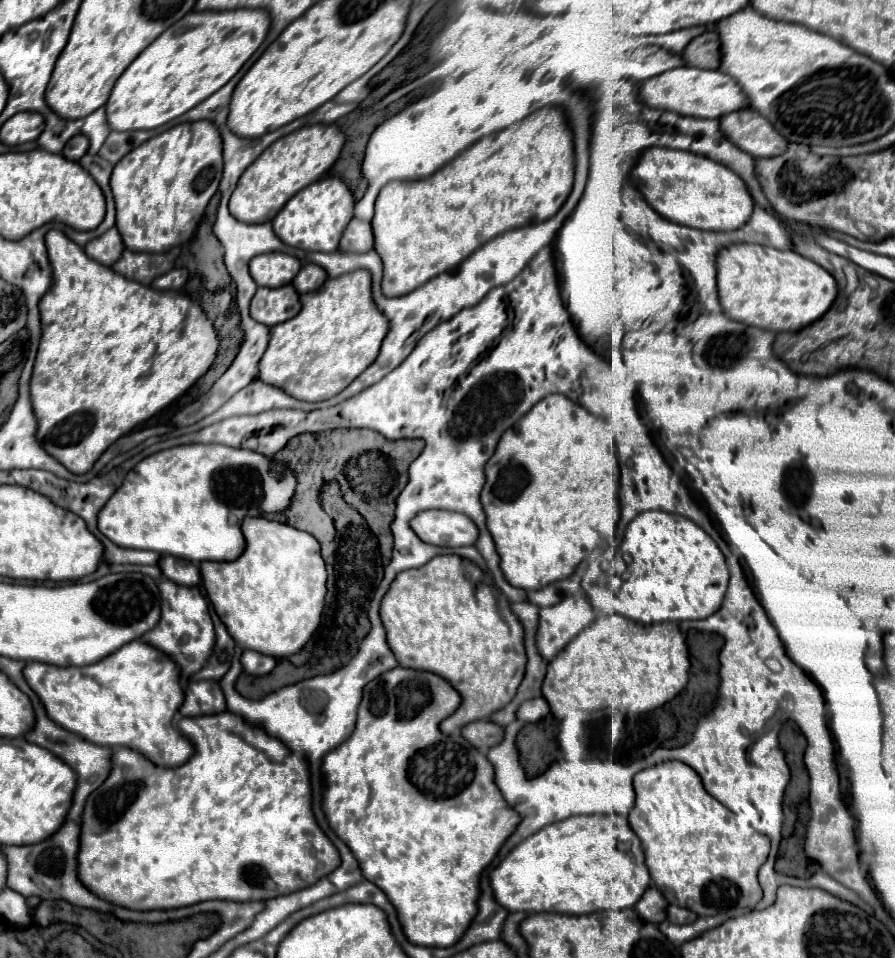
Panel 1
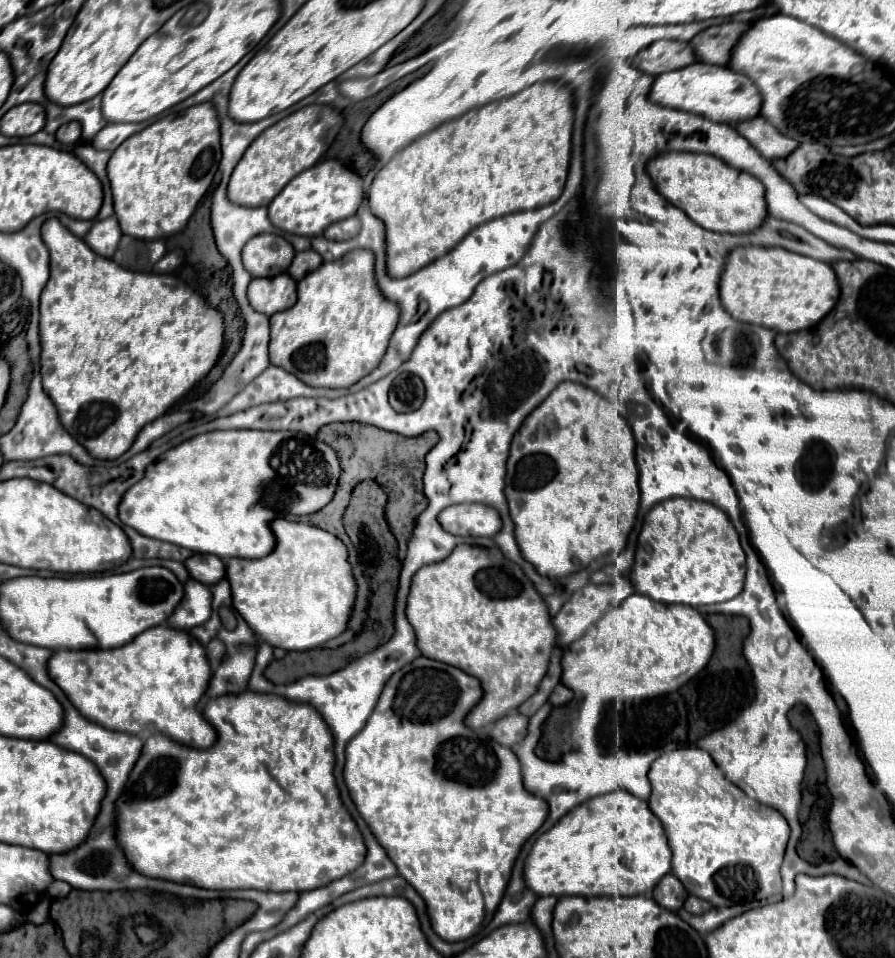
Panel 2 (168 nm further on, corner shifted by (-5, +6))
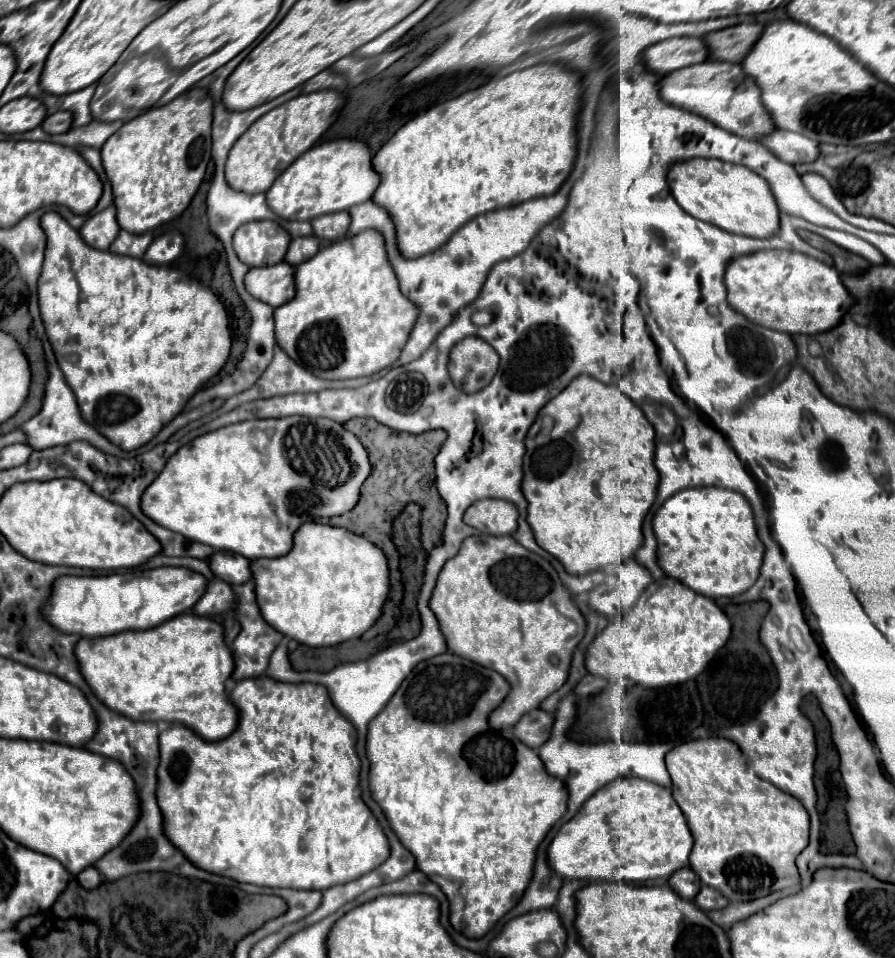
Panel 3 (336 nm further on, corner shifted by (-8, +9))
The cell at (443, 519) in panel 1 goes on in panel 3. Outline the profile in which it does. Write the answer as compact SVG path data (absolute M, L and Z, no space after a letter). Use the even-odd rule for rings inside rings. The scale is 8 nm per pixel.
M480 499L472 503L464 513L464 523L488 533L488 535L510 535L516 531L518 509L502 499Z

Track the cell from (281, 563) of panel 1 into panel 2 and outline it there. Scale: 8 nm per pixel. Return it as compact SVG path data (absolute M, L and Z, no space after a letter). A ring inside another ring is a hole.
M285 518L273 520L277 546L261 560L227 560L233 608L267 644L283 650L311 650L345 632L357 598L347 546L333 534Z

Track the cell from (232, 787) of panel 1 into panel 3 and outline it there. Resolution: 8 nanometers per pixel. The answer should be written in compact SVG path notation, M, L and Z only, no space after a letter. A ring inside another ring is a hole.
M266 675L256 677L256 679L244 679L238 681L236 687L230 691L230 701L238 709L238 727L232 735L228 735L222 741L208 743L202 741L192 729L184 725L174 725L168 727L160 733L160 763L156 769L156 779L158 779L158 807L164 817L164 835L170 839L170 843L180 849L180 853L194 865L200 867L202 871L216 873L228 879L236 879L240 883L252 883L252 885L262 885L262 887L290 887L290 889L318 889L324 891L334 885L348 883L352 879L358 879L360 875L376 869L384 859L390 855L388 853L388 841L366 807L366 803L360 799L360 787L358 787L358 773L360 773L360 761L354 751L356 743L356 729L336 711L332 705L326 689L322 685L314 683L298 683L298 685L288 685L274 681Z

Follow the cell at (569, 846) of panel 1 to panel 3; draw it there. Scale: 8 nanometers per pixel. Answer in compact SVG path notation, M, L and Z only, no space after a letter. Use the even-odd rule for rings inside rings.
M624 777L602 787L588 799L576 817L566 821L554 841L548 845L548 867L562 879L588 879L588 881L626 881L642 883L654 879L668 879L676 869L688 865L692 849L692 835L680 807L674 803L670 789L636 777Z

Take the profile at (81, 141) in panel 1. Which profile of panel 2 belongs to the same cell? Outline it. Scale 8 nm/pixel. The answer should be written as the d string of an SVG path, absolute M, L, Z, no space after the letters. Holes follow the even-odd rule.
M79 122L63 124L63 126L55 132L55 138L57 138L61 144L77 144L79 138L81 138L81 124L79 124Z

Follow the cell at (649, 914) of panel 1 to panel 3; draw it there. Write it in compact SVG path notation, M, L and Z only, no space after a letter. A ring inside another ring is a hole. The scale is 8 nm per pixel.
M682 867L680 871L672 873L668 885L672 887L672 891L676 891L676 895L682 895L682 899L688 899L688 901L692 901L700 891L698 877L690 867Z

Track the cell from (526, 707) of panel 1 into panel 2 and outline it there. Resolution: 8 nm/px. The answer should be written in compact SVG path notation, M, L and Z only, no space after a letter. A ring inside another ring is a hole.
M559 684L559 686L553 690L553 694L551 694L549 702L551 702L553 706L561 706L561 704L569 702L571 698L573 698L573 690L571 690L571 688L567 688L565 684Z

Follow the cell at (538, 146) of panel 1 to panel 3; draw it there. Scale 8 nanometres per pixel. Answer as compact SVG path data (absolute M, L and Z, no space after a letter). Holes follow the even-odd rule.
M542 63L468 91L410 119L374 155L380 187L372 201L392 215L396 243L406 259L440 249L452 233L476 215L552 195L572 171L576 159L576 113L580 75L560 63Z

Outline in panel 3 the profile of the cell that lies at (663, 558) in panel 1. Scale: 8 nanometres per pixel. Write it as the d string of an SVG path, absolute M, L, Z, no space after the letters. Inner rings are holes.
M696 487L672 495L654 515L658 565L664 575L706 597L734 597L748 591L760 575L764 545L756 535L748 501L736 491Z

